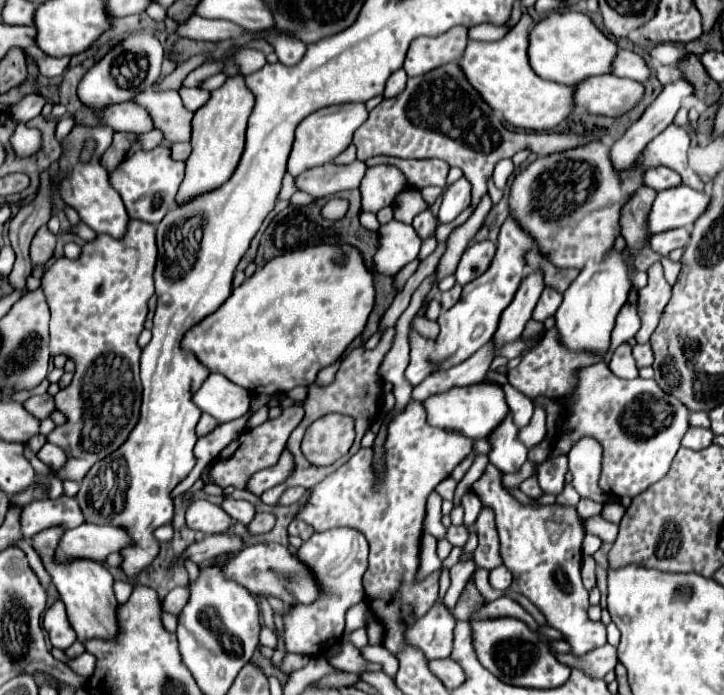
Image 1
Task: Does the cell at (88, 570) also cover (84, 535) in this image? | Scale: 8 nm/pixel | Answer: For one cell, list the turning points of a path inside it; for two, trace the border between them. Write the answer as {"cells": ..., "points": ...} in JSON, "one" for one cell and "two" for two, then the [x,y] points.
{"cells":"two","points":[[60,564],[68,564],[70,563],[70,561],[75,560],[92,560],[103,563]]}

